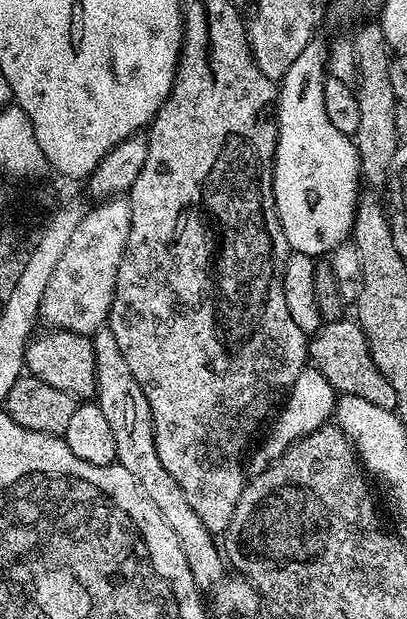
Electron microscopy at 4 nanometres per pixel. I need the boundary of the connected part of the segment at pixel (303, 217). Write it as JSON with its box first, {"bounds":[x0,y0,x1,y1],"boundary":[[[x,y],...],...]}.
{"bounds":[272,40,362,259],"boundary":[[[313,40],[302,48],[302,56],[290,64],[278,83],[278,97],[274,103],[274,117],[278,127],[276,132],[276,159],[272,165],[272,191],[276,201],[276,211],[280,217],[282,230],[286,232],[289,251],[306,253],[312,259],[331,255],[332,249],[349,241],[356,200],[362,193],[362,175],[360,173],[360,154],[355,141],[349,135],[338,132],[326,116],[324,99],[324,79],[330,53],[327,45]]]}

